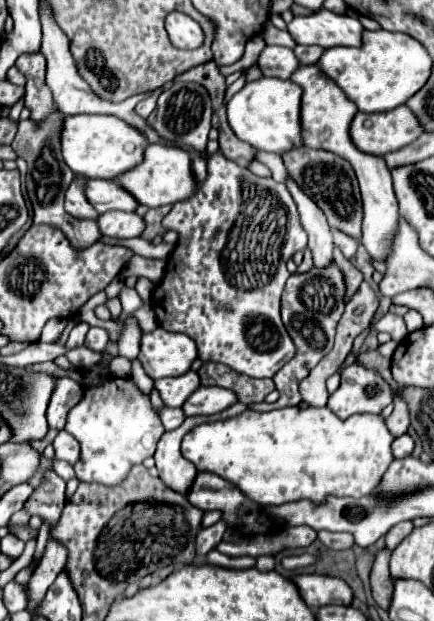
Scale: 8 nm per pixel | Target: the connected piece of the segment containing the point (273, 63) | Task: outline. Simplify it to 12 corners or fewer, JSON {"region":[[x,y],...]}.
{"region":[[266,46],[258,58],[262,74],[288,80],[300,62],[282,46]]}

